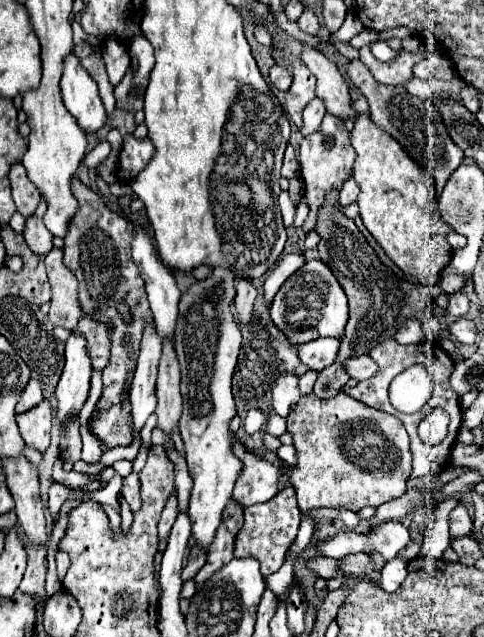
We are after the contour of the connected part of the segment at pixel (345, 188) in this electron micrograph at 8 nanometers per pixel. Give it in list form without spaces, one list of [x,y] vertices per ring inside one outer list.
[[[350,176],[350,178],[342,184],[342,190],[340,190],[340,204],[342,204],[342,206],[348,206],[350,202],[356,200],[358,192],[360,192],[360,188],[358,188],[358,184],[354,182],[354,178]]]

